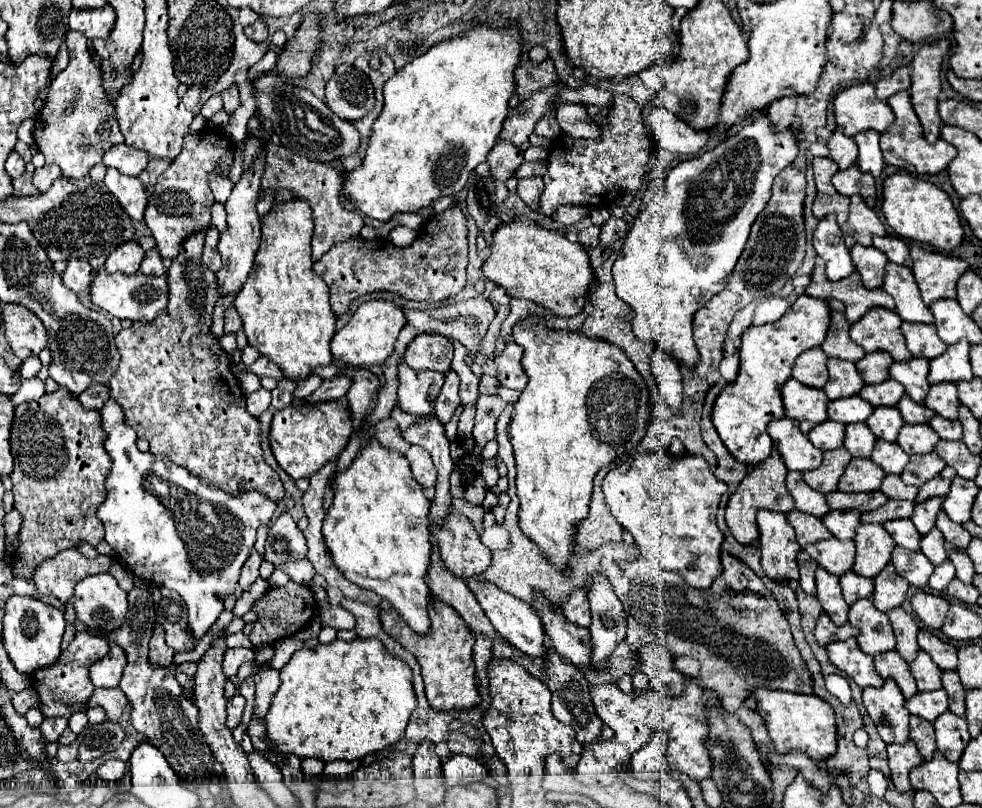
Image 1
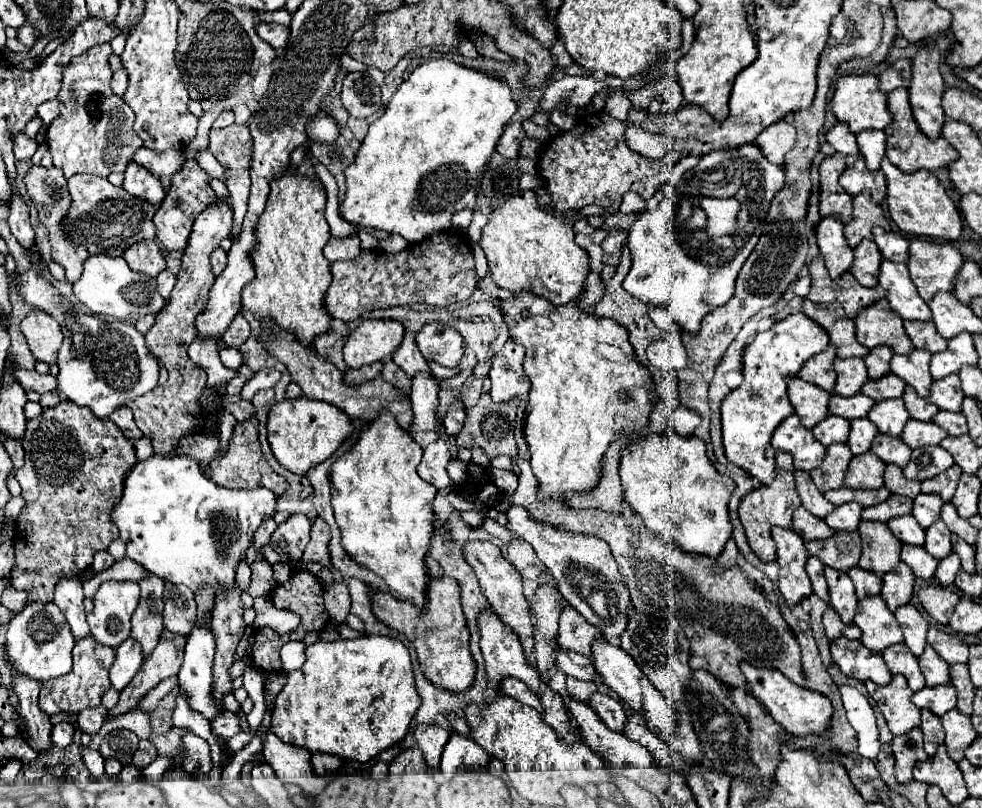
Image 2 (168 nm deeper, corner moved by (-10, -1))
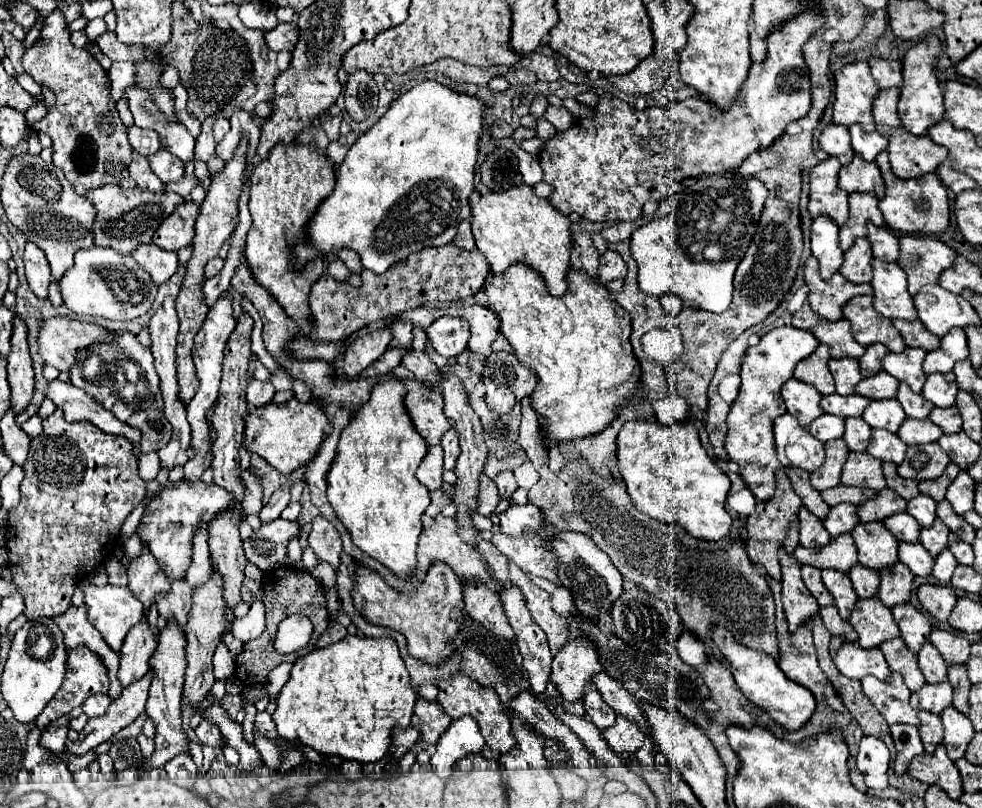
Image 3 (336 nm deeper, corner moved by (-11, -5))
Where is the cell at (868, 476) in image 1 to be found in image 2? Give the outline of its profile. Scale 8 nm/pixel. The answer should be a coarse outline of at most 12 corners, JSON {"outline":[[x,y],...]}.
{"outline":[[872,451],[850,459],[844,485],[878,489],[886,463]]}

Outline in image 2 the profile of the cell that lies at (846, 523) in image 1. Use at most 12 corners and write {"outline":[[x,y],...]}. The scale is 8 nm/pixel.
{"outline":[[844,503],[824,517],[834,531],[856,531],[858,503]]}

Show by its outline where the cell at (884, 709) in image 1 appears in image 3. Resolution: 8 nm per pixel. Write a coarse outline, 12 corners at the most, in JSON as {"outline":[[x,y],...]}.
{"outline":[[899,673],[861,681],[887,725],[919,725]]}

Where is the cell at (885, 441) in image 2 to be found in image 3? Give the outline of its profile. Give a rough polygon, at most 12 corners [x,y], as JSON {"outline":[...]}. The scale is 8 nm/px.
{"outline":[[885,429],[871,433],[867,453],[901,465],[907,445]]}

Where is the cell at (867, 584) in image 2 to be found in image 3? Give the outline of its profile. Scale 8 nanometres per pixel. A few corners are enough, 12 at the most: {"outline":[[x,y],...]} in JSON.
{"outline":[[857,563],[849,571],[859,599],[877,595],[879,573]]}

